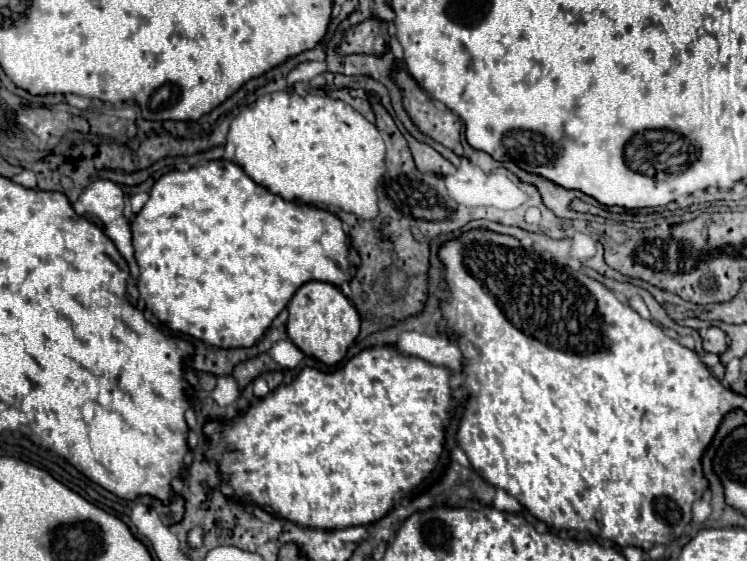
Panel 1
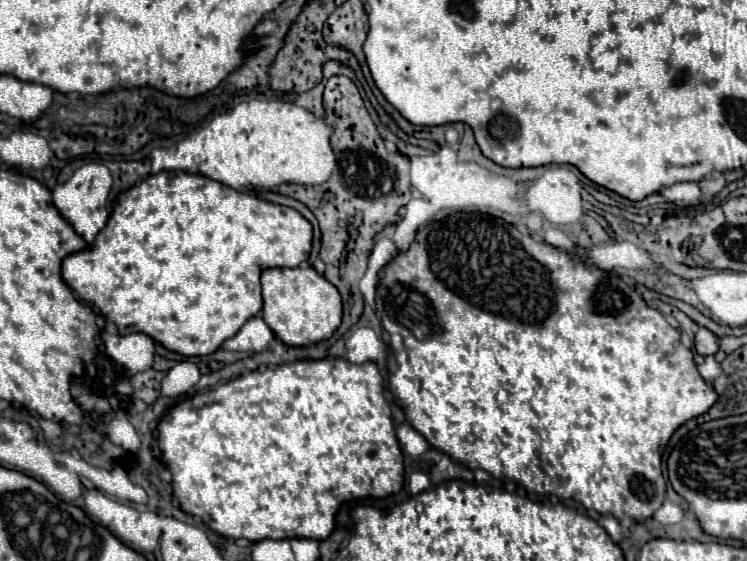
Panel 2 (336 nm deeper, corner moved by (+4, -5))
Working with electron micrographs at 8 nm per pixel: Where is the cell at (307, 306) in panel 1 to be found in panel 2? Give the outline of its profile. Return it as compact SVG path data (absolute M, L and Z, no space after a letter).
M312 265L262 271L262 297L262 319L270 325L276 337L290 347L306 347L330 339L342 323L340 293Z

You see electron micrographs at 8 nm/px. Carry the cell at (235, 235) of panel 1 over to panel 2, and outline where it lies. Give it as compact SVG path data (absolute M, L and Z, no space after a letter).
M162 171L162 173L150 175L146 181L142 181L140 185L128 189L126 193L122 193L118 197L118 205L114 207L104 231L98 233L92 247L84 249L80 253L68 255L68 259L64 259L62 279L80 299L94 303L106 315L108 321L116 323L116 327L122 335L140 331L140 333L150 335L154 341L162 343L168 351L174 351L174 353L180 353L186 357L210 355L216 349L220 349L226 339L234 337L248 319L252 319L254 315L258 315L262 311L262 293L260 293L262 271L272 269L272 267L300 267L300 263L308 261L308 257L310 257L312 239L314 239L314 233L312 233L310 221L304 219L298 211L294 211L290 207L268 203L268 201L256 199L256 197L250 197L246 193L238 193L232 187L222 185L214 179L208 179L204 175L194 175L194 173L186 173L186 171Z

